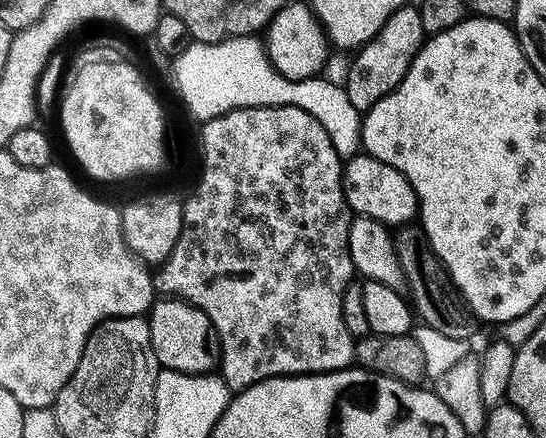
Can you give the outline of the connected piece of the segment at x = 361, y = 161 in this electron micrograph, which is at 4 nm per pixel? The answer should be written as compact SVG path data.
M356 155L343 166L343 190L352 214L368 217L388 227L398 227L416 220L419 200L405 175L376 157Z

